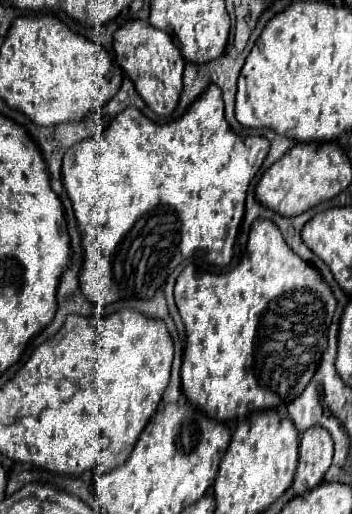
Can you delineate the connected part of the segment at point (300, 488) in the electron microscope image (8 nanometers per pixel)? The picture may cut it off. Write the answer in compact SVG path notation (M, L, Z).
M313 426L301 436L299 444L299 466L293 480L295 494L303 494L323 482L325 472L333 460L333 438L321 428Z

